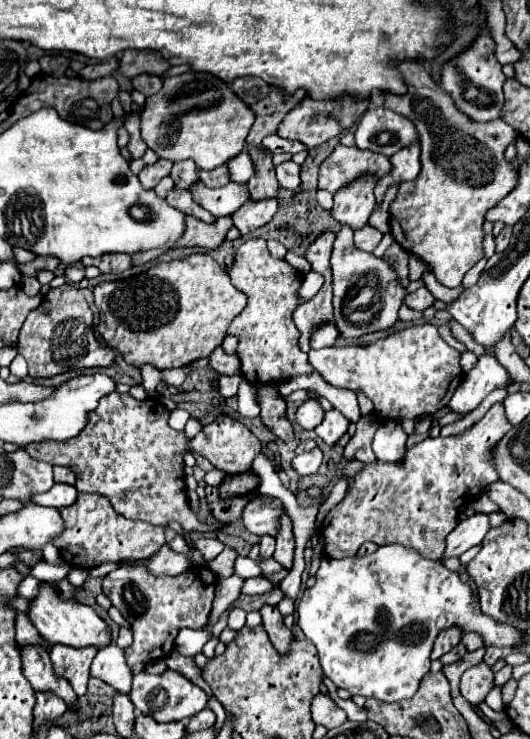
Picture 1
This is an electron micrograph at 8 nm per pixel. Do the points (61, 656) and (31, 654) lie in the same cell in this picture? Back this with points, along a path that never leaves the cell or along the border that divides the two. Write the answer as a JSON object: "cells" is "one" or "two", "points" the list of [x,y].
{"cells":"two","points":[[49,648],[50,657],[56,675],[64,677],[65,680],[68,680],[69,684],[72,685],[73,690],[76,692],[77,696]]}

